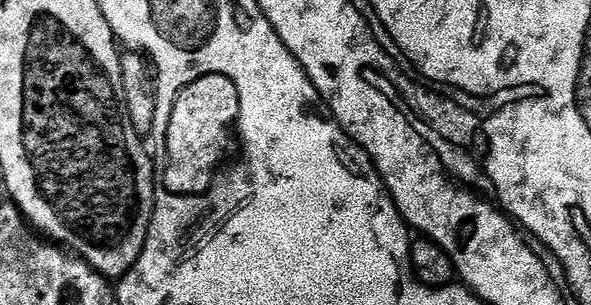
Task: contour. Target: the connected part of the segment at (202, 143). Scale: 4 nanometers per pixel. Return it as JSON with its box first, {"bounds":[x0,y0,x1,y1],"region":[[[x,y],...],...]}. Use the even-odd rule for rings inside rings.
{"bounds":[161,74,240,196],"region":[[[205,74],[183,88],[173,106],[167,132],[167,158],[161,170],[161,186],[178,196],[202,196],[212,189],[217,168],[227,154],[233,132],[227,129],[238,121],[240,95],[236,83],[226,74]]]}

